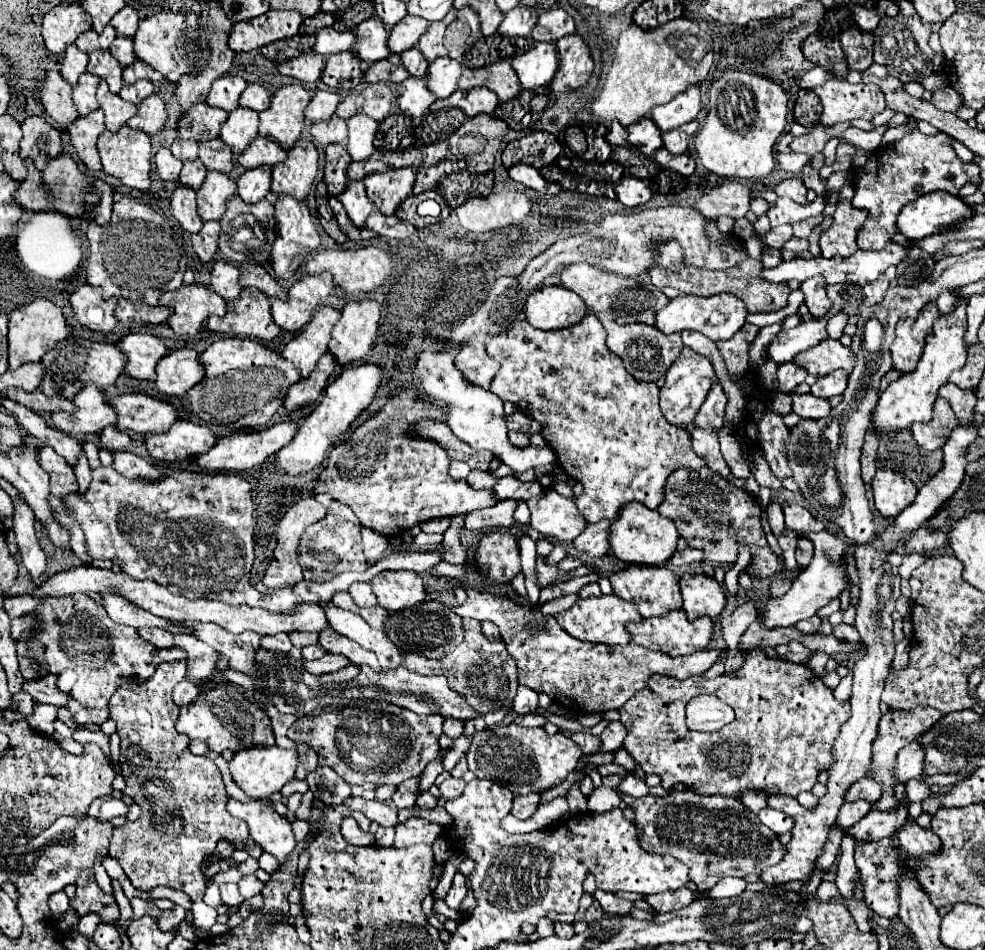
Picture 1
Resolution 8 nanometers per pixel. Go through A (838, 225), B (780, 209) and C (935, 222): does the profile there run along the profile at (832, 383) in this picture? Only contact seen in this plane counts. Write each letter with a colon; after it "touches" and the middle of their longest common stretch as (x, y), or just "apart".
A: apart
B: apart
C: apart

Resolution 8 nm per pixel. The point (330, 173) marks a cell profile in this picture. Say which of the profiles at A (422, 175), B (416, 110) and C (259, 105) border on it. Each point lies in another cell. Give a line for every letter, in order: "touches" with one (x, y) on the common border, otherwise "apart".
A: apart
B: apart
C: apart

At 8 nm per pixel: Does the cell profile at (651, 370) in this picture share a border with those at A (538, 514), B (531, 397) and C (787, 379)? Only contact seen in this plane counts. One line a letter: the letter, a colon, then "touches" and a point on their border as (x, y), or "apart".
A: apart
B: touches (618, 356)
C: apart

